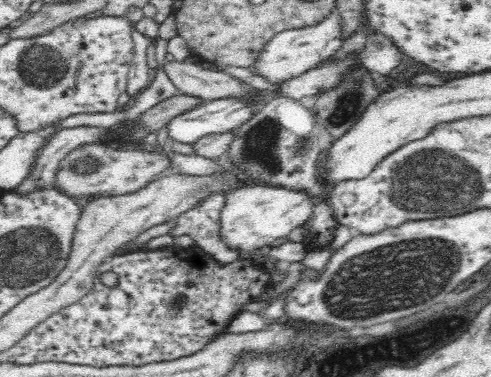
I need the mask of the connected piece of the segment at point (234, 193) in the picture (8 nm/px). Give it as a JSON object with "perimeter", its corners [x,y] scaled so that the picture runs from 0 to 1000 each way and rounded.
{"perimeter":[[[497,488],[464,512],[456,512],[456,546],[448,557],[448,634],[473,666],[485,668],[493,690],[513,684],[513,676],[538,655],[554,658],[556,642],[568,631],[587,631],[603,599],[629,584],[637,565],[644,531],[619,507],[595,504],[550,491]]]}

